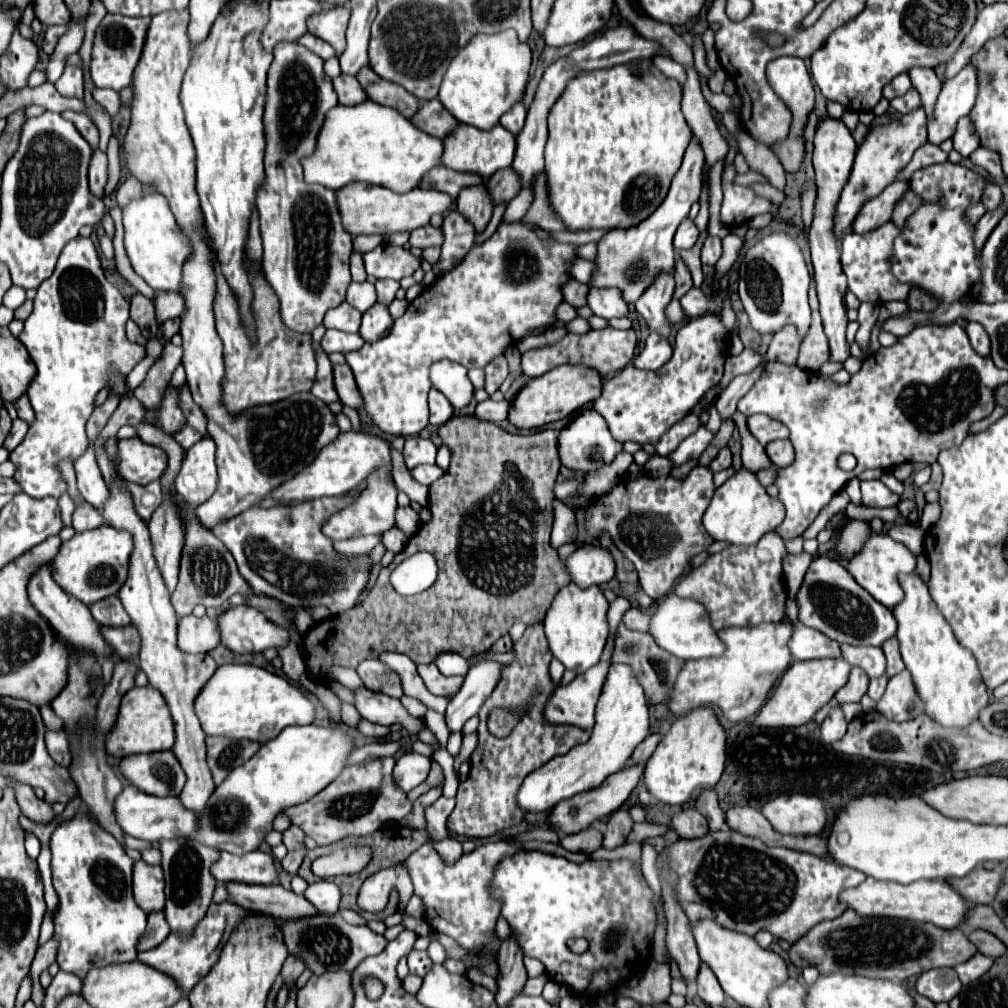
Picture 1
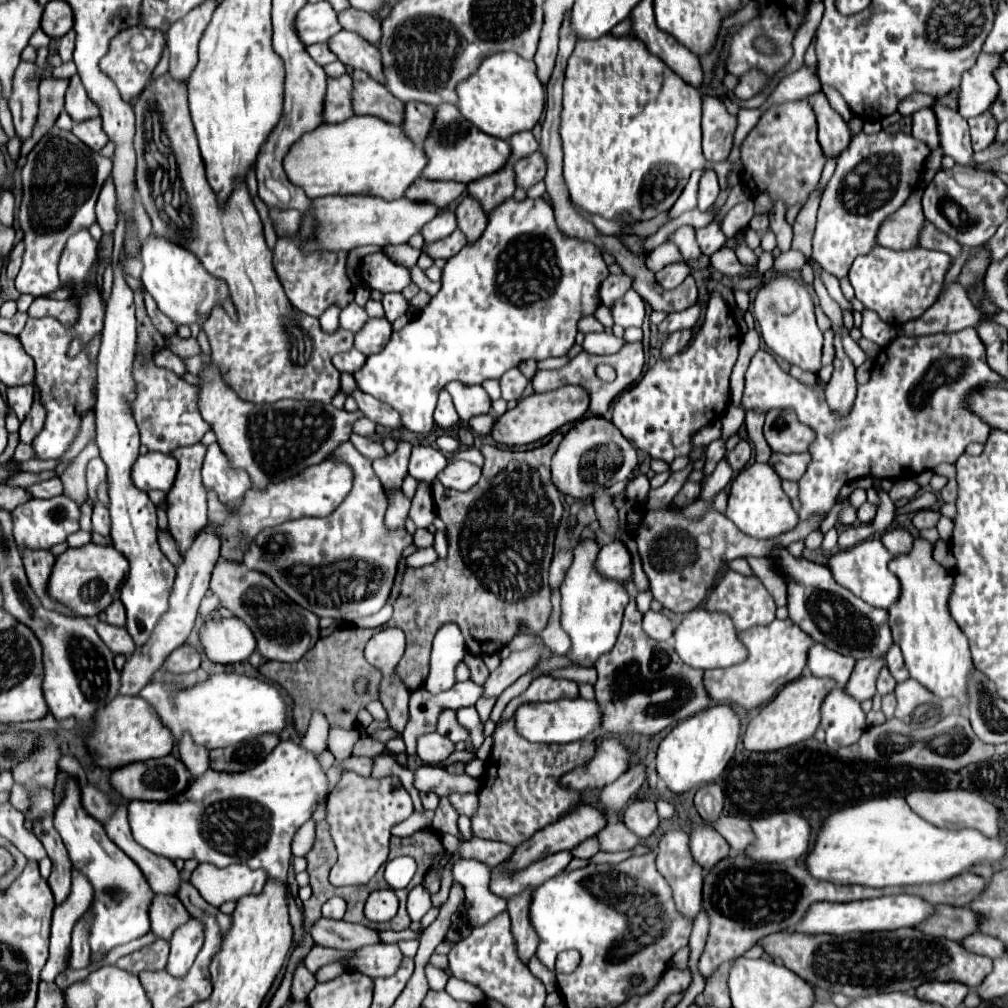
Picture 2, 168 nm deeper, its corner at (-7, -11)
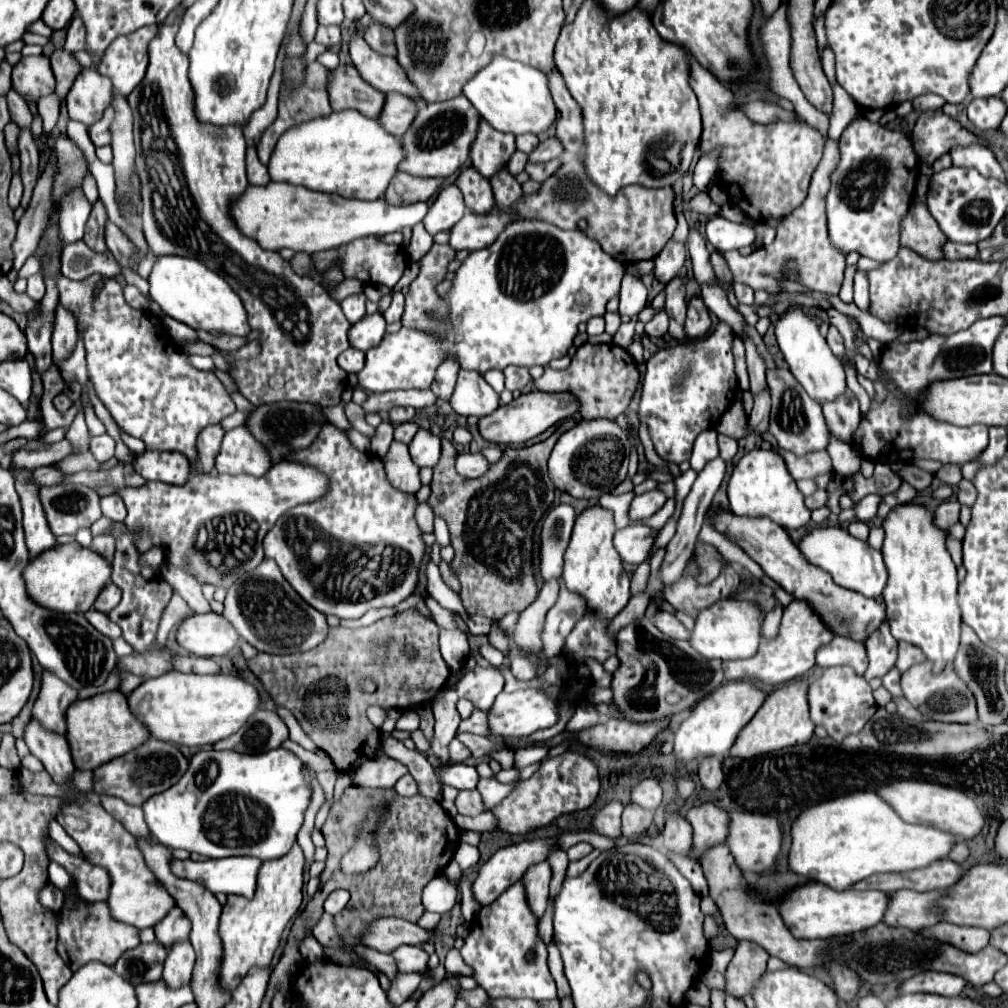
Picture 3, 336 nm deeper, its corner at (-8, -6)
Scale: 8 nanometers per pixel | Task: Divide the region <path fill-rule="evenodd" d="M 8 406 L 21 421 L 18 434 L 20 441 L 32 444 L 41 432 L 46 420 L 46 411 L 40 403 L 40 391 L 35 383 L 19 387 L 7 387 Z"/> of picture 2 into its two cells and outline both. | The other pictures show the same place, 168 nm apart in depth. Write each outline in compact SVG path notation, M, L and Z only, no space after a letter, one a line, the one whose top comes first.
M32 383L32 385L34 387L33 405L26 418L21 421L21 428L18 431L20 441L26 444L32 444L33 439L43 429L44 420L46 420L46 411L44 411L43 404L40 403L40 391L35 383Z
M25 384L19 387L7 387L8 406L17 414L22 421L30 412L34 400L34 387L32 384Z

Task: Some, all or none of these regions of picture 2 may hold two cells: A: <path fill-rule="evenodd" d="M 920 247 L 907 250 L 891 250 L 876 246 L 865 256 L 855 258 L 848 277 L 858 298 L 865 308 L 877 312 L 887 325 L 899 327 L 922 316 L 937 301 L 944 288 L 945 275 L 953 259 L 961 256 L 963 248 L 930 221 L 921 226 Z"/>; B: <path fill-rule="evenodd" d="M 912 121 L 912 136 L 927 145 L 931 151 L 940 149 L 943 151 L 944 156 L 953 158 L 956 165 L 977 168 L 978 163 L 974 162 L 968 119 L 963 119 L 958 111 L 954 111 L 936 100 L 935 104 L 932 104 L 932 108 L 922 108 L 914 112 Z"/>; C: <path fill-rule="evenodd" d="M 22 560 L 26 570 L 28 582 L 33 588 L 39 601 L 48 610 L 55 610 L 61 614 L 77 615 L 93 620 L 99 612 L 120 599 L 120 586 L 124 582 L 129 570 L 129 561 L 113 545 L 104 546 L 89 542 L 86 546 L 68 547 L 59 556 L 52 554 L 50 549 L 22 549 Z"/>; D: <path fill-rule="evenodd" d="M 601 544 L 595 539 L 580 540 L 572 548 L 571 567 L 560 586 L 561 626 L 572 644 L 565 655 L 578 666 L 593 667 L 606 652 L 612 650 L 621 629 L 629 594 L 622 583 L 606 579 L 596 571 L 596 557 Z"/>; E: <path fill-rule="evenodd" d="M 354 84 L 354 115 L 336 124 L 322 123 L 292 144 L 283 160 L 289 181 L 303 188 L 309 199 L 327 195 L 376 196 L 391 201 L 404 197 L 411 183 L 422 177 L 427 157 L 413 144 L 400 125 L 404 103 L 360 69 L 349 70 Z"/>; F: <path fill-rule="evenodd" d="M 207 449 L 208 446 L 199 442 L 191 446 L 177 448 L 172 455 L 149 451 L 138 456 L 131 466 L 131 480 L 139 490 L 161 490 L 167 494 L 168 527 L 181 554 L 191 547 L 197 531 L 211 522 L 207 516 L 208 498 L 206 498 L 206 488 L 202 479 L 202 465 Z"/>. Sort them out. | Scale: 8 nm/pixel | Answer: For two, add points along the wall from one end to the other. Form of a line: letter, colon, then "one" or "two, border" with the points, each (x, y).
A: two, border (919, 247), (937, 249), (953, 258)
B: two, border (932, 108), (935, 115), (940, 148)
C: two, border (56, 556), (47, 579), (46, 592), (54, 601), (64, 606), (72, 614)
D: one
E: two, border (354, 115), (374, 115), (386, 122), (399, 126)
F: two, border (172, 454), (177, 462), (177, 470), (167, 494)

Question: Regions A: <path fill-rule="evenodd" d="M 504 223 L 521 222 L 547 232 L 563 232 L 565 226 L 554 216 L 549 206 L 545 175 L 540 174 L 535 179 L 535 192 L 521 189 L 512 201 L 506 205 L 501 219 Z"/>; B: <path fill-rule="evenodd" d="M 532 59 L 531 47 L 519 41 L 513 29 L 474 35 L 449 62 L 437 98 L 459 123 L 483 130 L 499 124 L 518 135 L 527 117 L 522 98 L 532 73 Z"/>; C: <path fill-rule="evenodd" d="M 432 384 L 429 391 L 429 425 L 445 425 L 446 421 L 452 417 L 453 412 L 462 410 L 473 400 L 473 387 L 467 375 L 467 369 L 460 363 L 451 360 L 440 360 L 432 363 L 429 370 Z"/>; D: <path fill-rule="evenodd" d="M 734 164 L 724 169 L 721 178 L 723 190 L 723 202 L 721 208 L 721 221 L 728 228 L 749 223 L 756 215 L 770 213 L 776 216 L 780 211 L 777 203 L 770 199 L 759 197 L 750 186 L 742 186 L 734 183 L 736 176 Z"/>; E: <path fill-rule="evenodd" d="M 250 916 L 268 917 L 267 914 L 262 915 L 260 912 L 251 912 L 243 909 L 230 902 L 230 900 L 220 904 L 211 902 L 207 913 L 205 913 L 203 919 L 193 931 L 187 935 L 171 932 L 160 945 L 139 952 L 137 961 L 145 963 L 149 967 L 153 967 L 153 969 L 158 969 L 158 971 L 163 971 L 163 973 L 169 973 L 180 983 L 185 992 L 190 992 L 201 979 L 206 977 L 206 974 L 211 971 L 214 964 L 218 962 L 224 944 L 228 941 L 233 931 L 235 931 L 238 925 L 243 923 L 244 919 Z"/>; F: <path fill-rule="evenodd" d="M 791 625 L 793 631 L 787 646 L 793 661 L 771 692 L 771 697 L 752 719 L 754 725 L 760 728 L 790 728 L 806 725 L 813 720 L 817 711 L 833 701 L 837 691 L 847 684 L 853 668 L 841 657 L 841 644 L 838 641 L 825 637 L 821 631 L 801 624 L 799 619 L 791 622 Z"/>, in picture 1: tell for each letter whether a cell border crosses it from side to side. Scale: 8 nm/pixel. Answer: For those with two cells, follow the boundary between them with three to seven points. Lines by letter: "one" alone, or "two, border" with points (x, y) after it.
A: two, border (534, 193), (527, 211), (519, 221)
B: two, border (521, 99), (498, 120), (499, 123)
C: two, border (432, 388), (436, 388), (456, 410)
D: one
E: one
F: two, border (840, 656), (812, 658), (802, 661), (795, 659), (793, 661)

